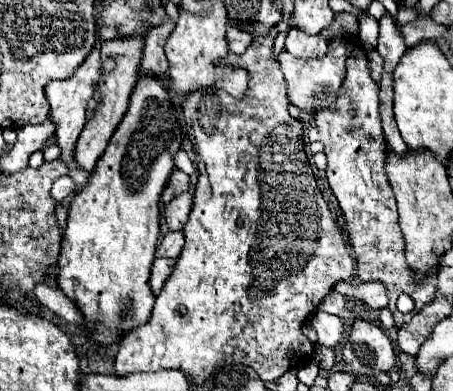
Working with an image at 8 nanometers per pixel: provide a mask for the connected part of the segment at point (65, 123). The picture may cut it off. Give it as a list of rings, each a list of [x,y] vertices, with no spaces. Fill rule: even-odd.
[[[99,44],[93,48],[93,52],[87,58],[89,60],[85,60],[85,64],[81,64],[71,78],[49,82],[45,88],[47,102],[49,102],[49,118],[55,124],[55,144],[61,148],[61,156],[75,156],[77,138],[87,122],[87,102],[95,92],[95,86],[99,80],[99,70],[101,70]]]

